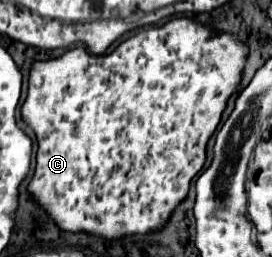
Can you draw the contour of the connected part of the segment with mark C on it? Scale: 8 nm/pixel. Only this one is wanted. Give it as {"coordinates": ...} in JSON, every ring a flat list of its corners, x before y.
{"coordinates":[[186,17,172,19,164,25,144,29,124,43,120,43,112,53,108,55,92,55,82,47,66,51,62,57,50,59,50,61,38,61,30,69,30,87,28,97,22,105,22,117,24,121,34,129,38,139,38,153,36,153,36,171,28,185,28,191,34,195,34,199,40,203,42,209,48,211,48,215,58,223,60,229,66,231,88,231,102,235,106,239,118,239,130,233,148,233,156,231,168,221,176,205,188,195,188,187,192,177,202,169,206,161,206,143,210,135,216,131,222,111,226,107,228,97,234,93,236,85,240,83,240,71,244,69,244,47,236,43,230,35,216,35,208,31,208,27,200,27,200,23,194,23]]}

